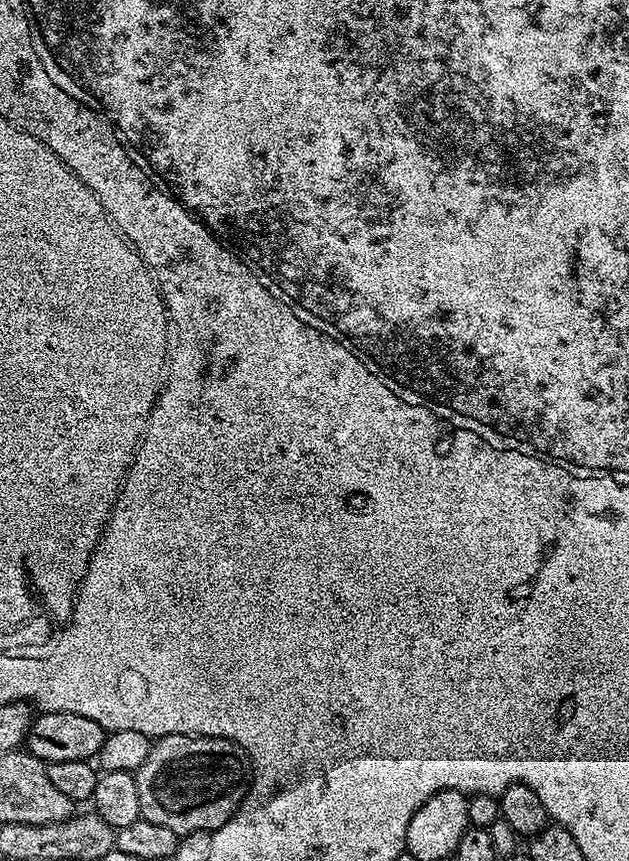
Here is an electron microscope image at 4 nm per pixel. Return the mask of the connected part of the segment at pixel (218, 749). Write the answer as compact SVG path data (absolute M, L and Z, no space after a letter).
M161 736L153 743L146 762L135 772L141 817L174 830L177 837L194 830L215 832L238 810L252 782L252 759L232 740L213 736Z

